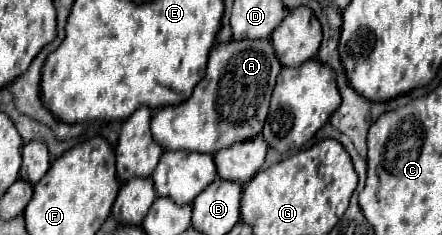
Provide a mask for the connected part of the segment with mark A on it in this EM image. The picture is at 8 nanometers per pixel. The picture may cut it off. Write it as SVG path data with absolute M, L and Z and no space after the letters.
M268 38L232 40L216 44L210 52L204 80L196 92L178 106L160 108L152 118L152 136L164 150L196 150L216 154L238 140L250 140L262 132L274 80L282 70Z

